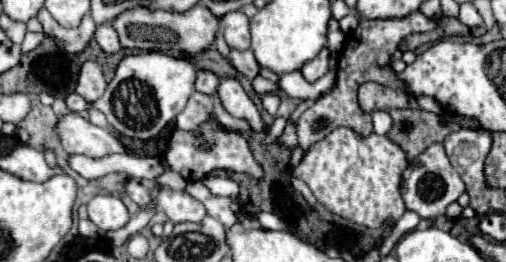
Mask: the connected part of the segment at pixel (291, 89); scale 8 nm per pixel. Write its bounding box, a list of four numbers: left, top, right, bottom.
[278,72,336,100]

